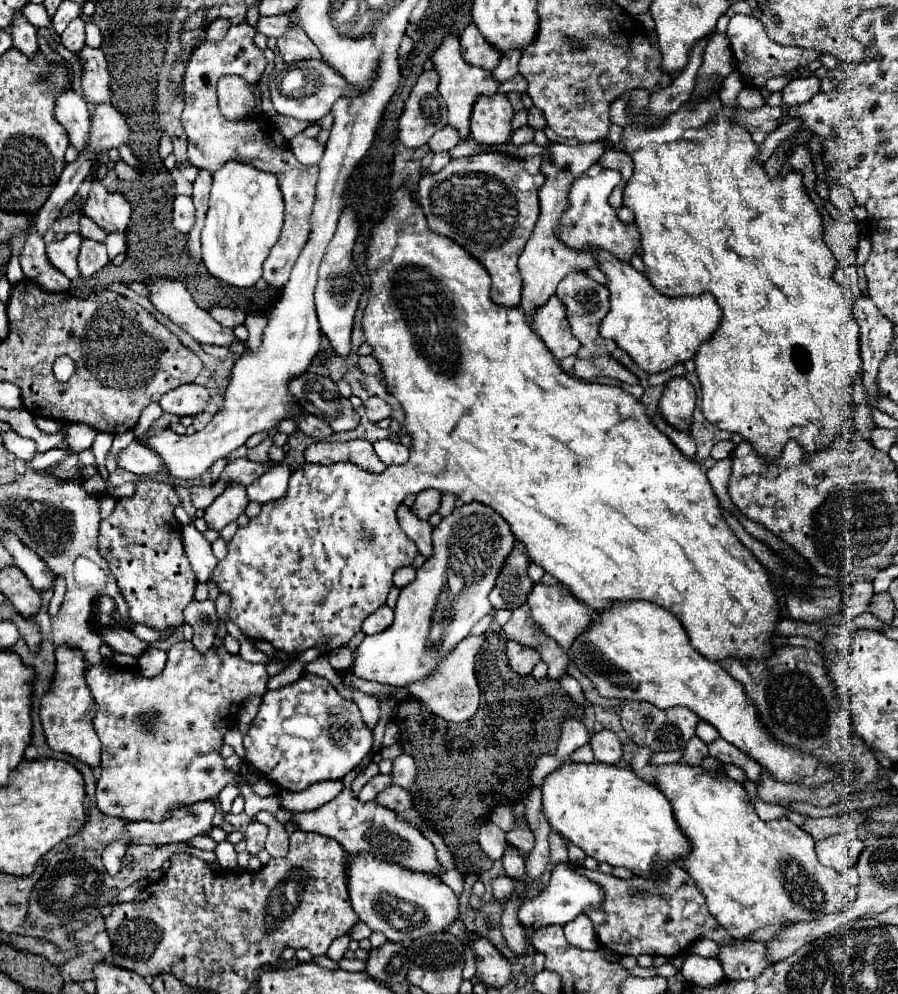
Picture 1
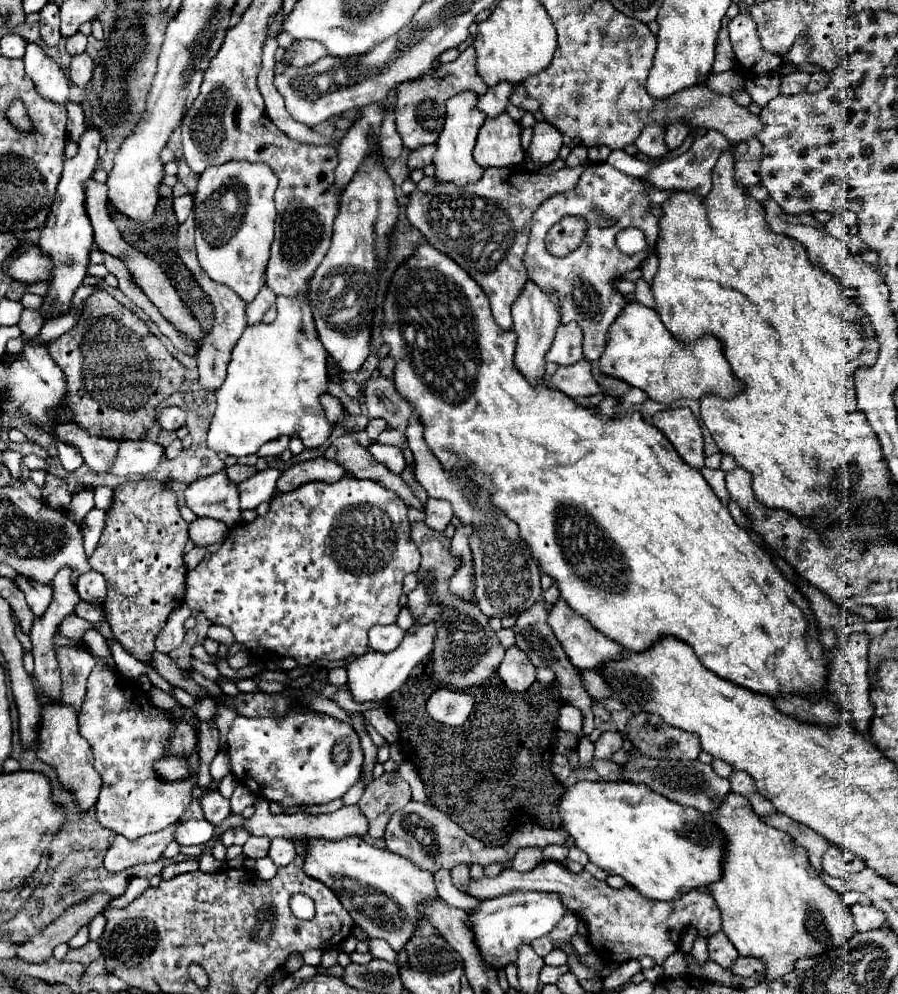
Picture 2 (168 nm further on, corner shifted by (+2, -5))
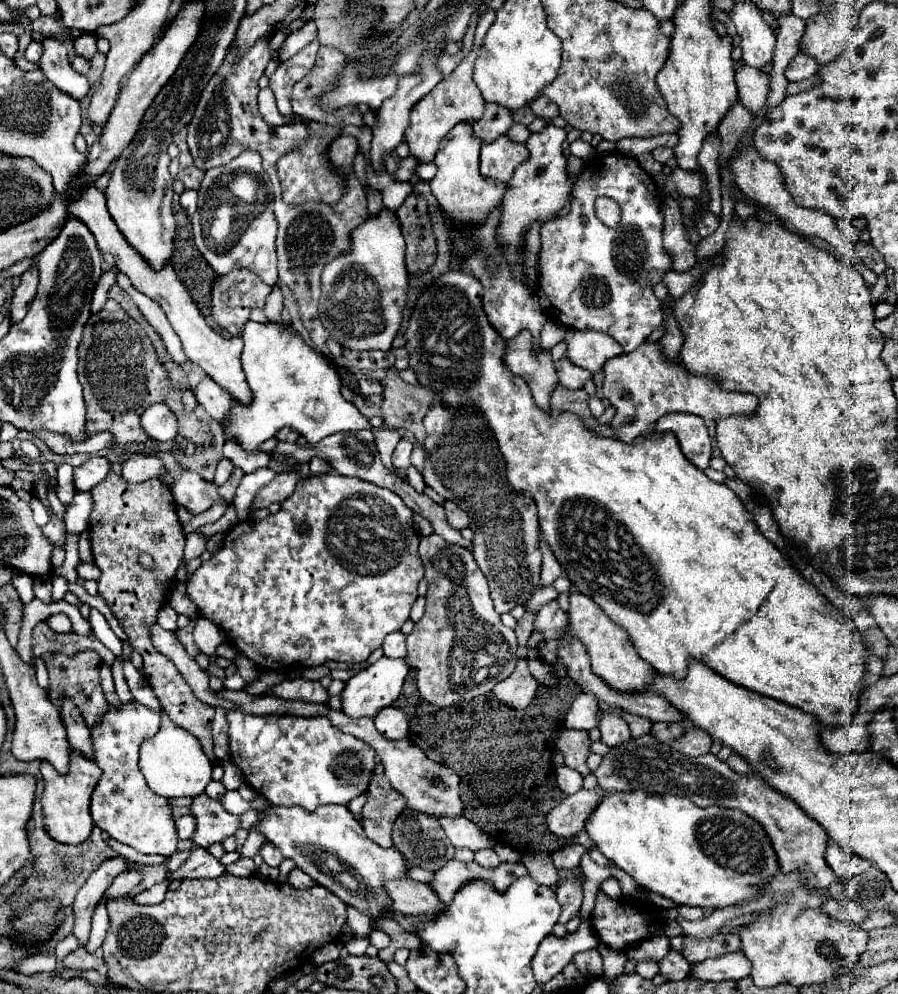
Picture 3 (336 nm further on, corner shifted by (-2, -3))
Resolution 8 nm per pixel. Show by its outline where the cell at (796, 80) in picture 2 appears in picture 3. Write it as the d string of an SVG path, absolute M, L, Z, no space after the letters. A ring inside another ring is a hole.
M798 53L792 61L790 61L790 65L786 67L786 71L784 71L784 75L786 75L786 79L788 81L792 81L792 83L796 83L796 81L804 81L804 79L808 79L808 77L812 77L812 75L816 75L818 73L818 63L816 61L812 61L812 57L810 55L802 55L802 53Z

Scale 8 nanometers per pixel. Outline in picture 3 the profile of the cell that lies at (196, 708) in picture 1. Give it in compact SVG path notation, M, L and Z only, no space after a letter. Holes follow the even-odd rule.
M138 701L122 703L114 707L108 703L108 711L100 721L90 727L92 749L96 749L96 763L102 769L102 777L92 793L90 813L94 823L106 831L112 839L134 847L140 853L172 855L178 843L178 831L174 827L174 805L168 797L160 797L146 787L140 773L140 745L148 737L158 733L161 724L160 712L150 711Z

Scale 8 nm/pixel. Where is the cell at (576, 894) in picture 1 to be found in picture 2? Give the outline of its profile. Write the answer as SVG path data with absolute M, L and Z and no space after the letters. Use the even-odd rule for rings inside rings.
M512 891L494 899L484 899L472 911L468 911L468 927L472 931L474 943L492 971L502 971L506 965L516 963L518 947L530 945L534 939L548 935L554 925L562 919L564 905L558 895L536 893L536 891Z

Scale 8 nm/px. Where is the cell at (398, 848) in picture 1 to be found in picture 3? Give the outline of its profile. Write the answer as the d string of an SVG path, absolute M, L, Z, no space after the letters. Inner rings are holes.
M206 793L194 799L192 815L196 817L196 833L192 841L198 847L222 843L240 829L240 817L228 813L218 801L210 799Z

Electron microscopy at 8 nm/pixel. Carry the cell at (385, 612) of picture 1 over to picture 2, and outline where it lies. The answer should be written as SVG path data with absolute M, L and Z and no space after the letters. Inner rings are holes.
M374 625L370 629L370 649L380 653L394 651L404 639L404 631L398 625Z

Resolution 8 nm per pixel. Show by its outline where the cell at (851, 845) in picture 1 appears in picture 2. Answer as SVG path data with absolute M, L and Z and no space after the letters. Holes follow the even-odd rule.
M832 845L824 857L822 857L822 869L832 877L850 877L852 873L858 873L866 867L860 857L854 857L846 851L840 851L840 847Z

